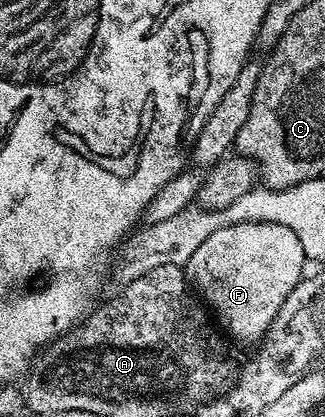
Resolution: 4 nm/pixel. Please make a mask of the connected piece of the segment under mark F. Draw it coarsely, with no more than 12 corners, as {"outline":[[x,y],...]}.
{"outline":[[291,228],[211,233],[184,274],[221,326],[259,340],[303,278]]}

